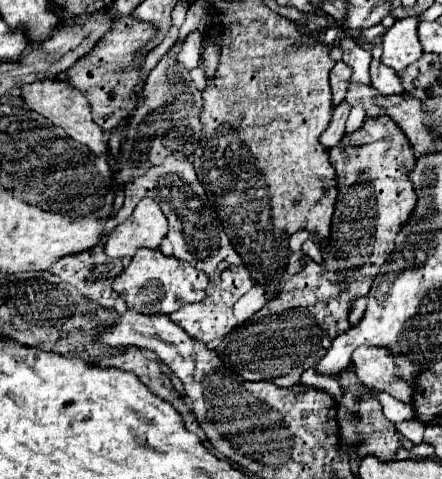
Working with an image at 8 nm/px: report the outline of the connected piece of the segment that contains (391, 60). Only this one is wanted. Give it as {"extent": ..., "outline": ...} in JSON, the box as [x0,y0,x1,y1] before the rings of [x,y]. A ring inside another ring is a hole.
{"extent":[382,17,424,71],"outline":[[[404,17],[398,19],[392,29],[386,31],[382,41],[384,65],[392,67],[394,71],[402,71],[420,59],[424,51],[416,29],[418,29],[418,17]]]}

